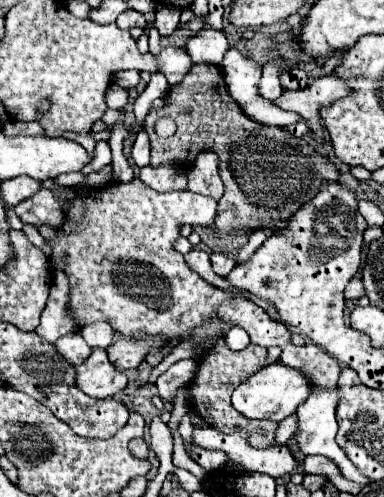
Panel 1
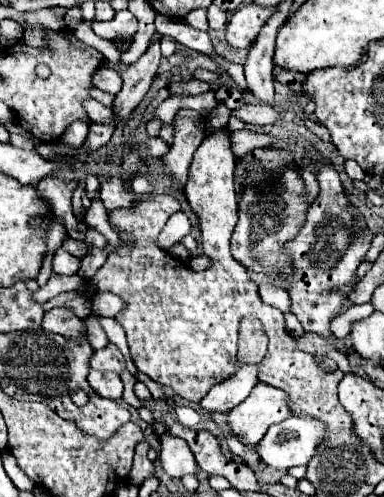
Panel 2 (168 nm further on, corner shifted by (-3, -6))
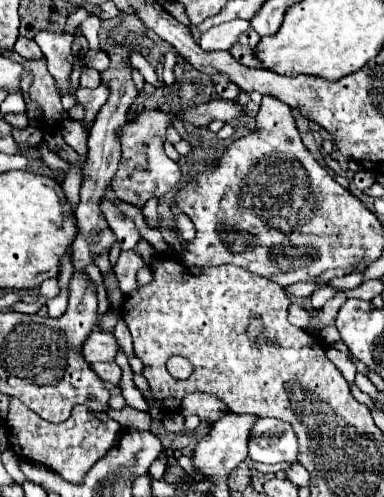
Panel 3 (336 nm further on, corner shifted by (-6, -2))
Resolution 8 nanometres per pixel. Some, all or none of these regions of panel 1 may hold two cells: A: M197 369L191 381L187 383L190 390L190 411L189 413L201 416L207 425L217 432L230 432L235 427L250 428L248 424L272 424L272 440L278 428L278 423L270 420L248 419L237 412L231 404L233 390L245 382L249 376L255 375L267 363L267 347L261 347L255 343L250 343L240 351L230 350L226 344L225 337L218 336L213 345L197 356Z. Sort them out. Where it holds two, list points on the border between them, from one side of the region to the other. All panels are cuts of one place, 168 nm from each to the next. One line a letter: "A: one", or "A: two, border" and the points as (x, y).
A: one

